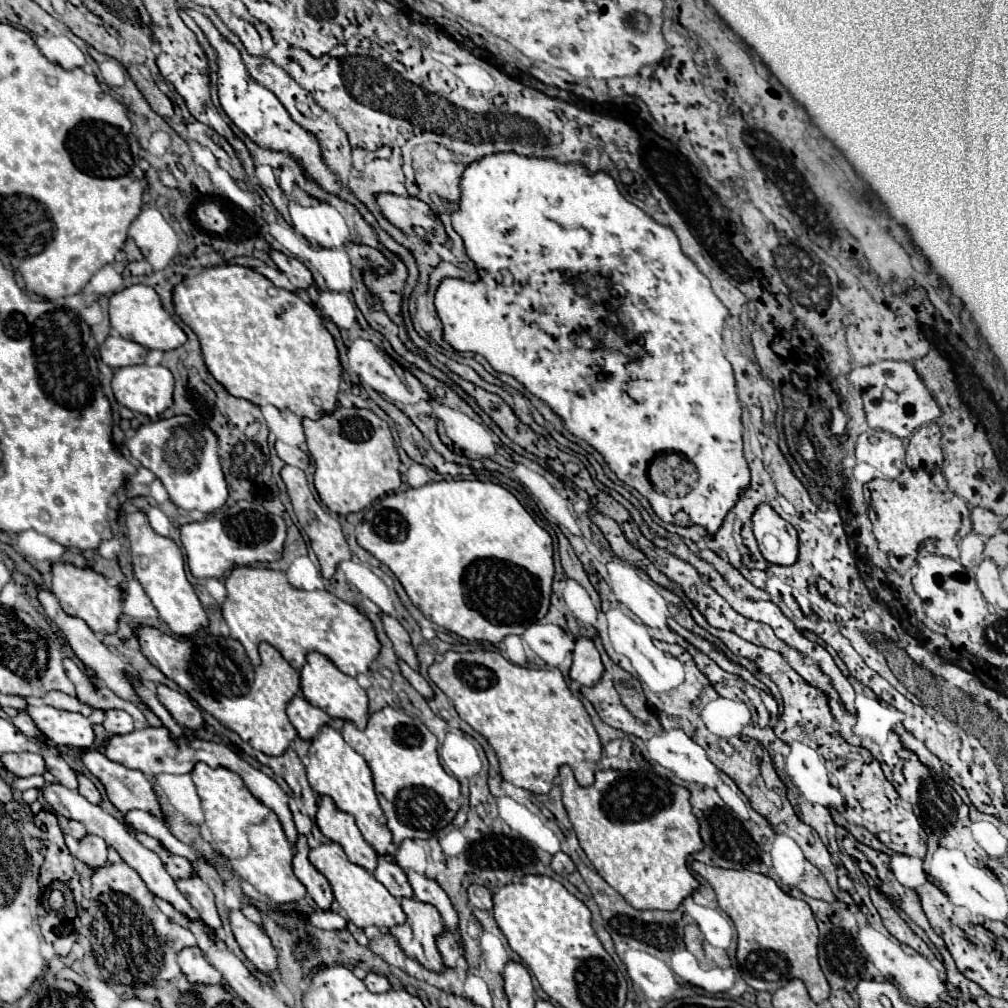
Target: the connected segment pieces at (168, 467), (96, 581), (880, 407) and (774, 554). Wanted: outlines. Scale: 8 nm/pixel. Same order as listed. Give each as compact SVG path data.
M177 415L171 419L159 419L159 421L151 421L147 425L141 425L137 429L137 433L125 441L125 447L129 449L131 457L135 457L143 467L147 467L149 471L153 471L163 487L167 489L171 501L185 509L185 511L203 511L203 513L213 513L217 509L221 509L227 501L227 483L219 465L219 455L217 455L217 437L213 435L213 431L205 425L195 423L191 417L187 415Z
M55 563L53 565L53 595L59 599L63 611L71 617L83 619L93 633L115 633L119 627L119 617L123 613L121 609L121 589L111 587L107 579L93 569L79 569L67 563Z
M879 361L865 367L855 367L849 375L849 383L861 393L865 403L867 425L881 429L899 439L907 439L921 425L933 423L941 417L941 409L909 363L903 361Z
M759 505L753 513L753 531L759 551L771 565L793 565L799 555L797 531L783 521L773 507Z

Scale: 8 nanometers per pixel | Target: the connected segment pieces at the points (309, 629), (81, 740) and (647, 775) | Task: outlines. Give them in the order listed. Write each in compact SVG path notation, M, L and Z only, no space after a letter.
M237 567L225 581L227 599L221 605L223 619L231 639L237 639L254 666L260 665L259 643L273 645L293 669L301 669L305 655L317 651L333 665L355 677L369 671L369 663L377 657L381 643L367 617L353 605L341 601L329 591L301 591L289 585L283 571Z
M33 703L27 707L27 713L37 723L37 727L55 743L87 749L93 745L93 729L91 725L103 723L105 712L96 709L88 718L81 713L61 711L43 703Z
M563 765L559 769L563 805L569 813L577 839L593 863L595 871L617 889L623 899L635 909L663 909L673 911L681 901L697 889L697 879L687 869L687 857L703 849L699 837L699 823L691 811L689 791L655 775L653 771L597 771L595 783L581 787L573 771Z

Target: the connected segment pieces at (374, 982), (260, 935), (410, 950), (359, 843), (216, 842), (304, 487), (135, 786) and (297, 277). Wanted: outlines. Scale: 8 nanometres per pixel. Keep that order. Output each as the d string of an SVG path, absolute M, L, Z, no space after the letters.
M367 973L367 977L365 977L363 981L365 981L365 985L367 985L367 989L369 989L371 993L385 993L385 991L391 989L387 977L377 975L377 973Z
M229 911L229 927L235 935L237 945L245 953L245 957L263 973L271 973L277 969L277 951L267 937L267 933L249 921L241 911Z
M401 899L401 907L407 919L403 925L393 927L389 935L395 937L397 945L409 959L419 961L429 971L441 973L445 965L437 949L437 937L443 933L439 911L417 899Z
M329 797L317 799L317 807L317 825L321 833L333 843L341 845L351 863L365 867L369 873L373 873L377 867L377 853L367 845L367 841L359 833L355 819L349 813L339 811Z
M197 763L191 771L191 777L201 799L205 825L211 831L211 845L229 859L233 871L243 881L251 883L261 895L269 897L269 901L273 901L275 905L287 905L303 899L307 895L307 889L293 873L293 847L285 839L277 815L273 815L269 807L265 807L249 793L237 773L225 767L211 769L205 763Z
M285 465L285 467L281 469L281 479L283 479L285 487L287 487L287 495L289 495L289 499L291 499L291 505L293 505L293 511L295 511L295 515L297 515L297 521L299 521L299 525L303 527L303 531L307 533L307 537L309 537L309 541L311 541L311 549L313 549L313 553L315 553L317 559L319 559L321 575L323 575L325 579L331 579L333 573L335 573L337 563L343 561L343 559L351 559L351 551L349 551L347 541L345 541L345 537L343 537L343 533L341 533L341 525L339 525L329 513L325 513L325 511L321 509L321 505L315 501L313 493L309 491L305 473L303 473L301 469L291 467L291 465Z
M99 751L83 753L81 761L97 779L101 779L111 803L119 811L143 809L153 813L155 817L163 817L161 807L151 789L151 779L147 775L113 763Z
M275 249L269 251L269 257L271 257L273 263L289 277L289 281L291 281L297 289L307 289L307 287L313 283L311 271L309 271L299 259L287 257L287 255L283 255L281 251L275 251Z

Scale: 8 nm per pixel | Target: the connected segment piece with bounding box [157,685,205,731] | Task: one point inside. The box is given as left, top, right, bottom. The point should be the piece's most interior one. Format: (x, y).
(183, 710)

